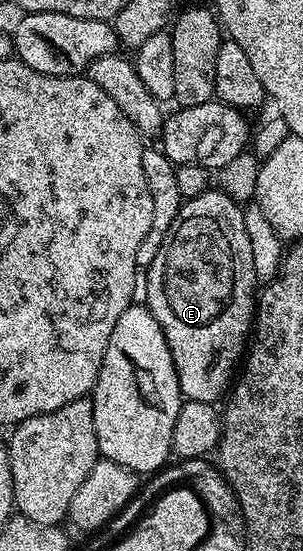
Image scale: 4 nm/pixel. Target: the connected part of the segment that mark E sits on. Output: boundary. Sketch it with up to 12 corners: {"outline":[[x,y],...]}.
{"outline":[[182,203],[143,280],[182,397],[230,391],[255,324],[244,211]]}

